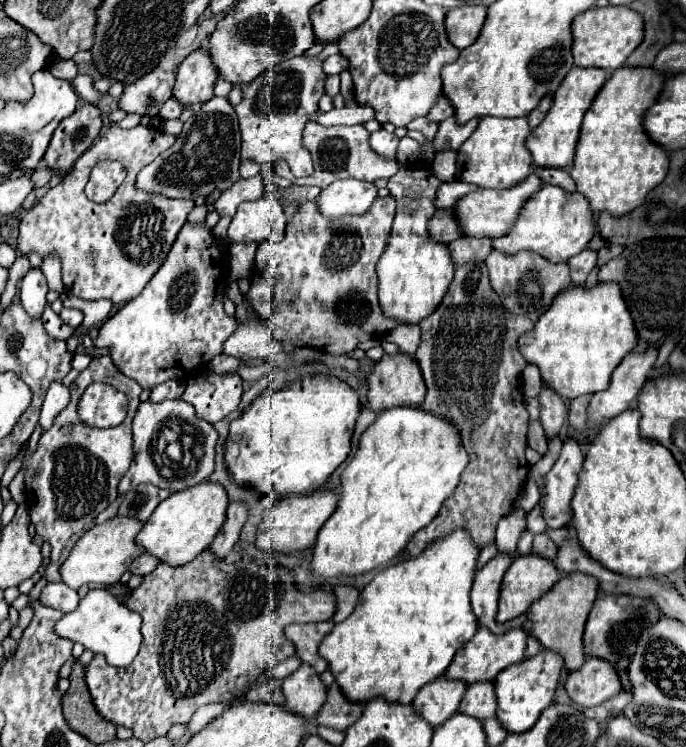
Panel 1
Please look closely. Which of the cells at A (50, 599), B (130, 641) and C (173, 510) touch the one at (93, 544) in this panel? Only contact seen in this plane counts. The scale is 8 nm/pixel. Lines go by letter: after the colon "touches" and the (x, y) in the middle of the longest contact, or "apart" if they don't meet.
A: touches (69, 585)
B: touches (100, 585)
C: touches (137, 541)

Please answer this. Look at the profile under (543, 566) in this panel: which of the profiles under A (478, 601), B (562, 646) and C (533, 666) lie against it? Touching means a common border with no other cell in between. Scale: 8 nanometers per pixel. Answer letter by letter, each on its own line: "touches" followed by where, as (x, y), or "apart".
A: touches (499, 595)
B: touches (545, 593)
C: apart

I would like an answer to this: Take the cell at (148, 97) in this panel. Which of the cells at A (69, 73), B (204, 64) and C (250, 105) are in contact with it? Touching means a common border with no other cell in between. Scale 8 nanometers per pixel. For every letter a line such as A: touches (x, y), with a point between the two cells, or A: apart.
A: apart
B: touches (174, 82)
C: apart

